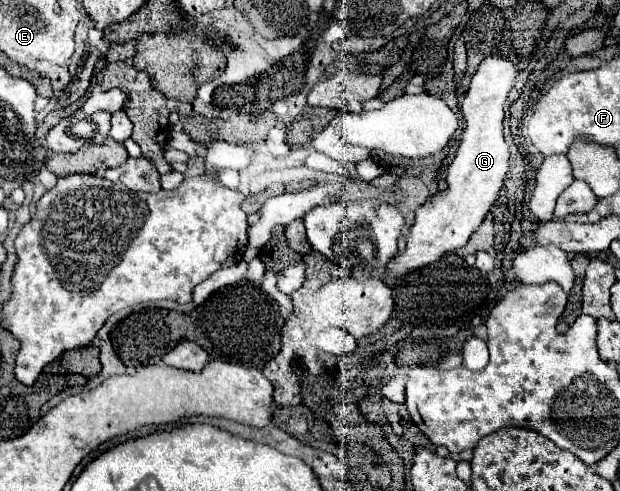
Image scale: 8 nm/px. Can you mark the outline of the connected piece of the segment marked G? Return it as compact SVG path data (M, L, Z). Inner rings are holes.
M497 54L483 58L461 102L465 130L457 156L447 170L447 190L433 194L417 208L415 224L407 238L407 250L399 252L397 258L387 264L389 274L383 280L389 286L393 286L409 270L433 264L445 252L453 252L455 248L465 246L467 238L481 226L487 212L499 198L499 192L505 186L505 174L509 170L509 150L503 138L503 104L511 88L513 82L511 86L505 84L505 58ZM477 78L481 82L477 82Z

